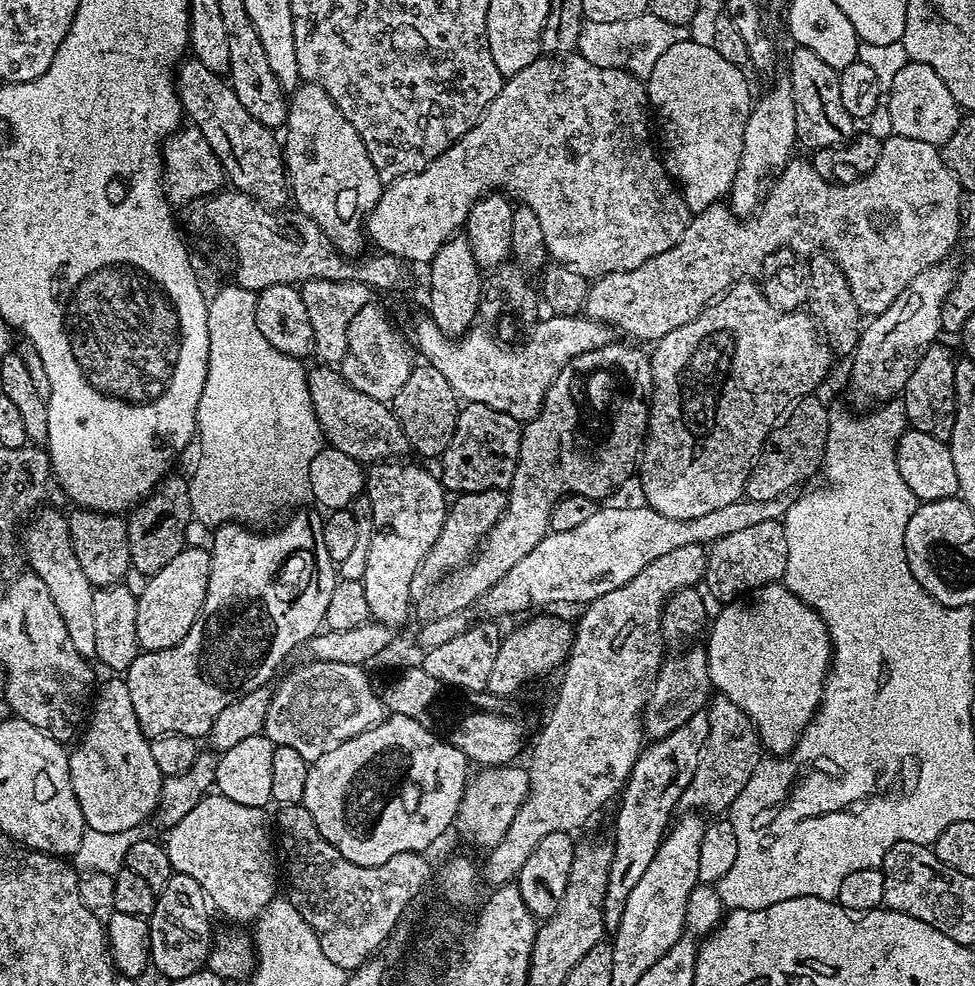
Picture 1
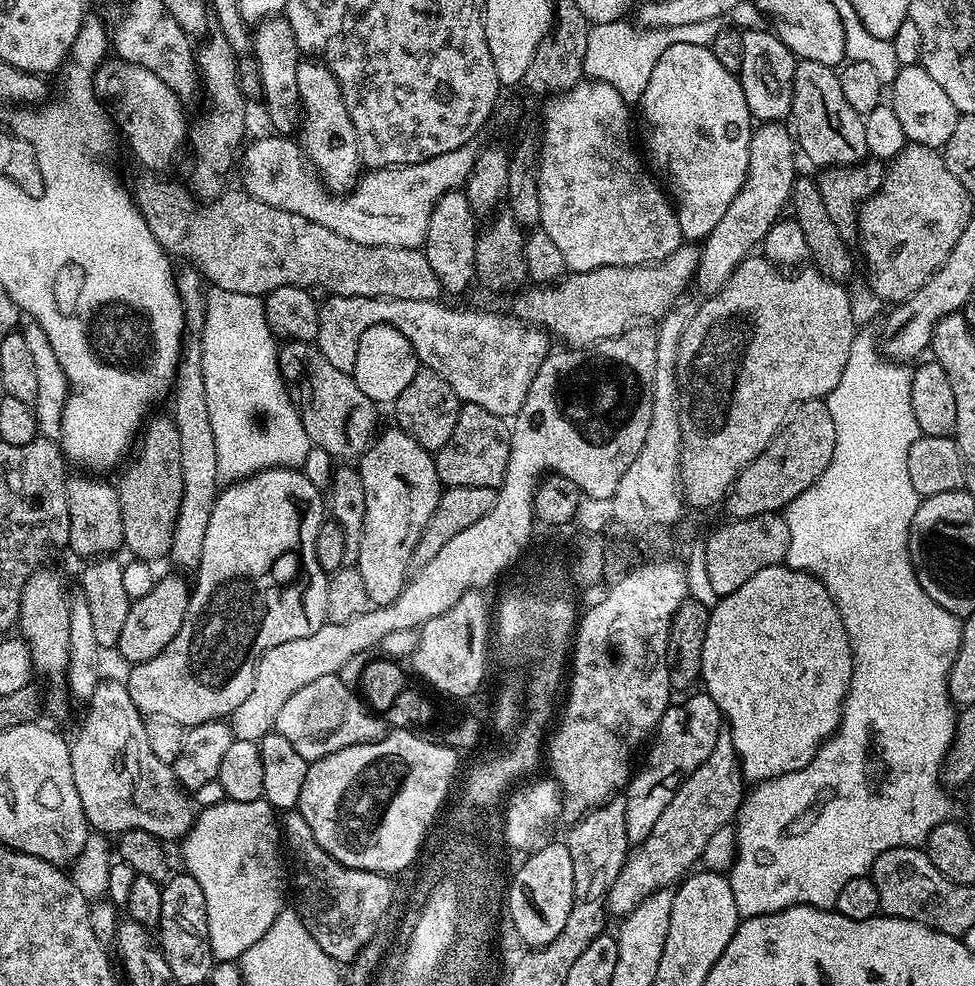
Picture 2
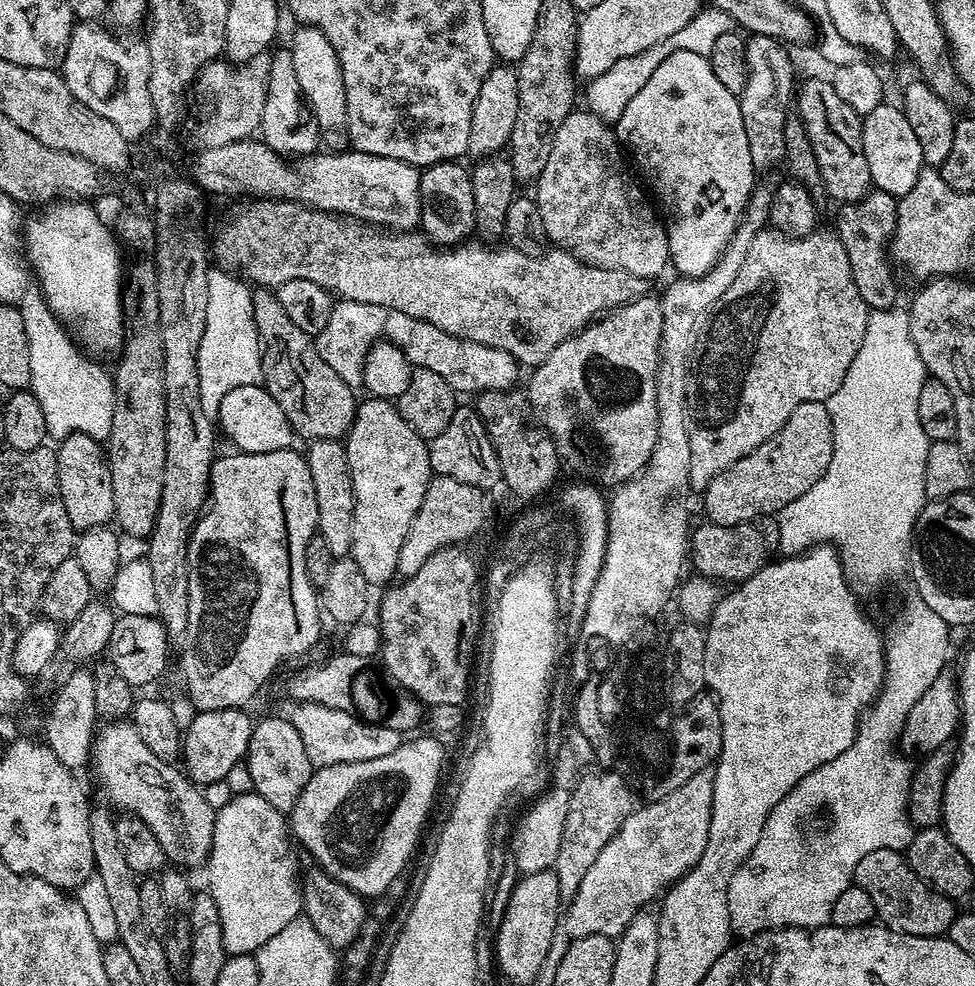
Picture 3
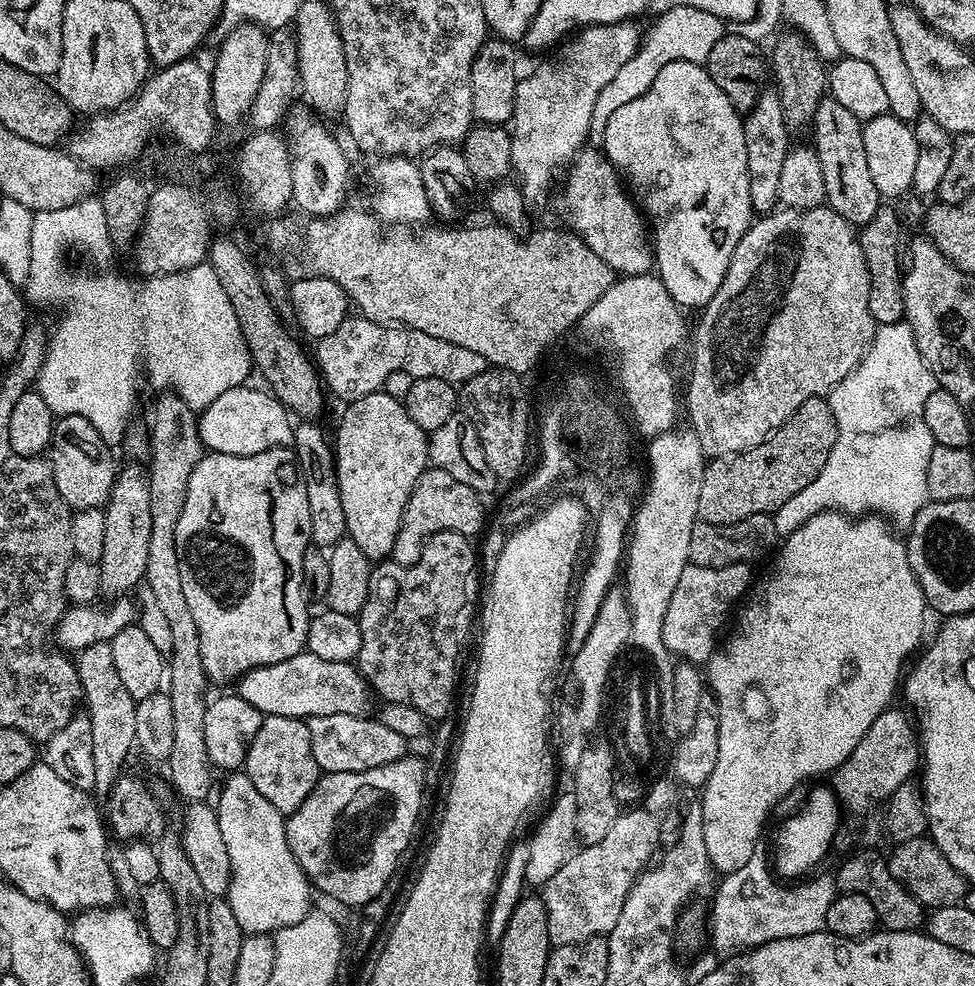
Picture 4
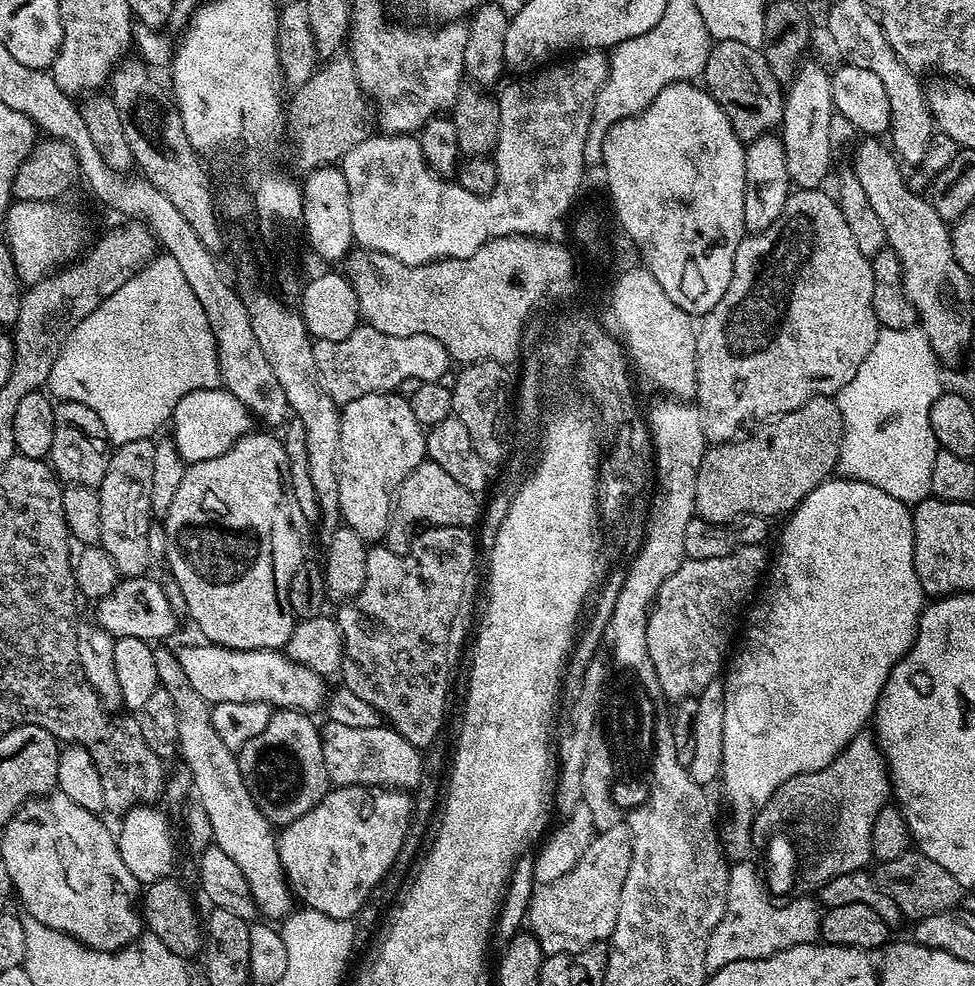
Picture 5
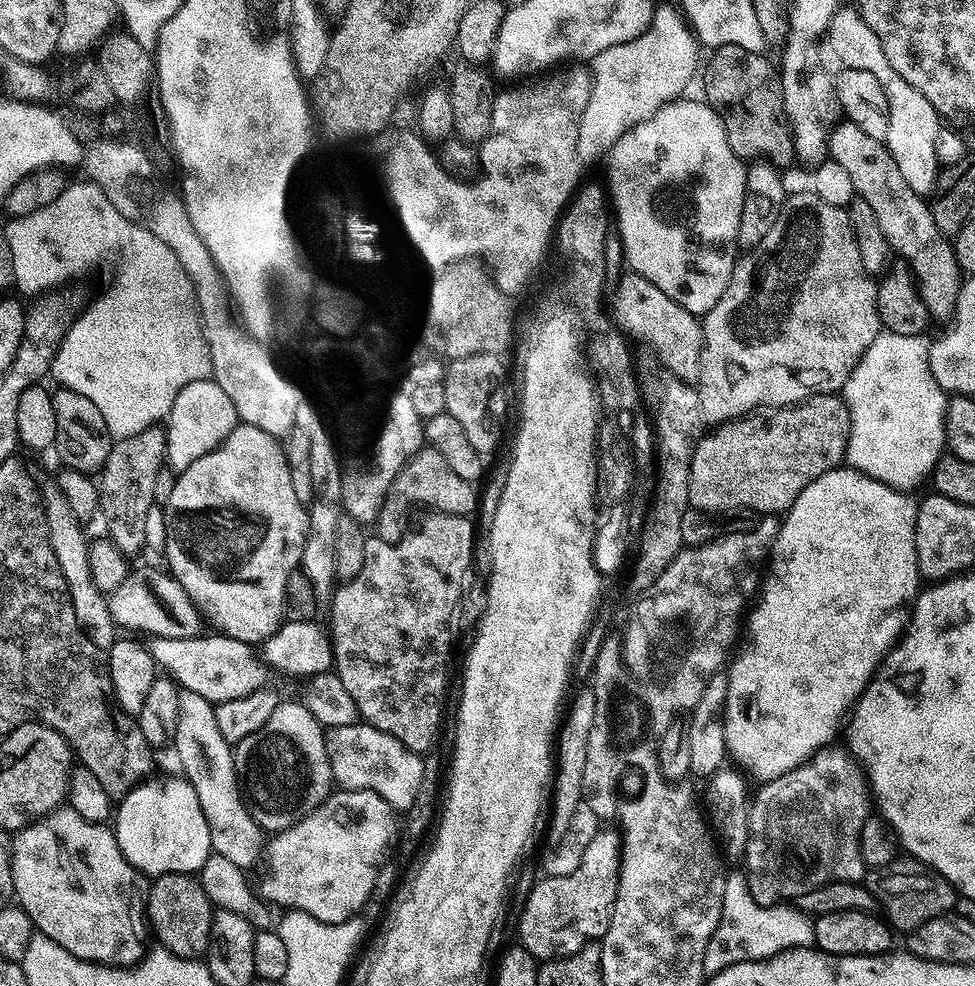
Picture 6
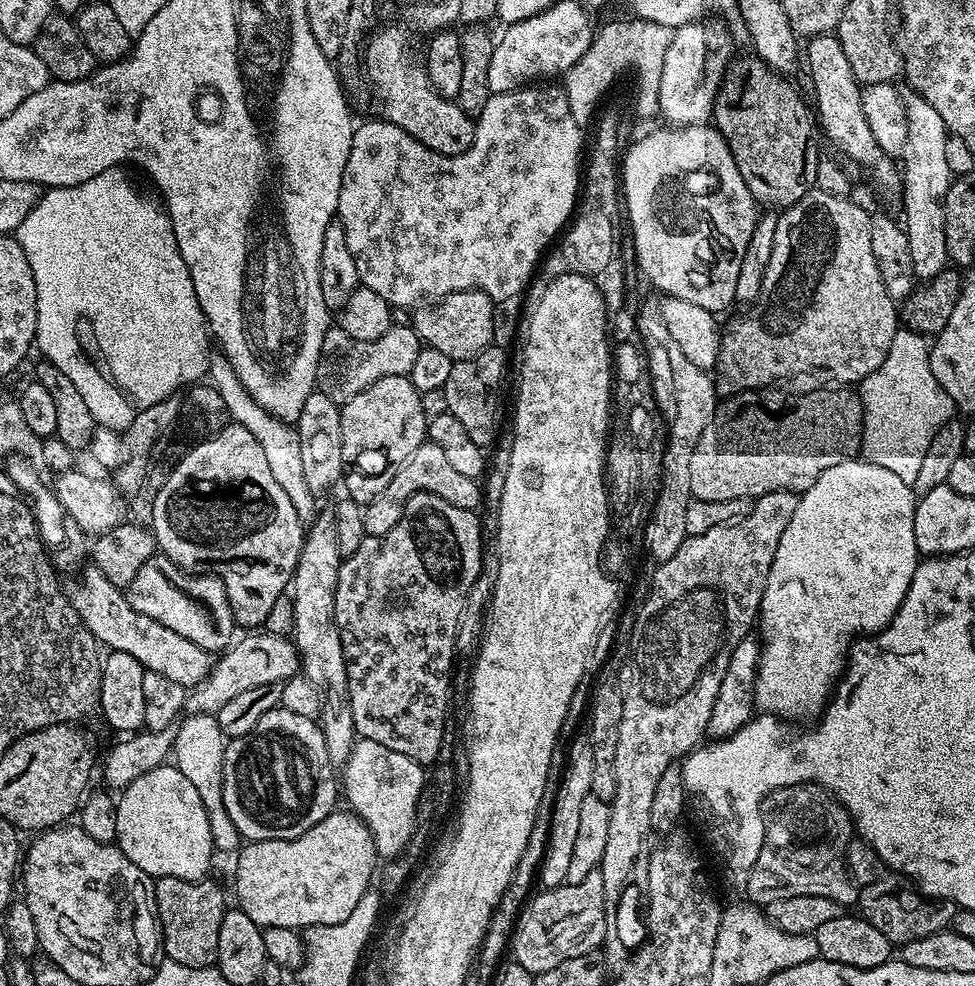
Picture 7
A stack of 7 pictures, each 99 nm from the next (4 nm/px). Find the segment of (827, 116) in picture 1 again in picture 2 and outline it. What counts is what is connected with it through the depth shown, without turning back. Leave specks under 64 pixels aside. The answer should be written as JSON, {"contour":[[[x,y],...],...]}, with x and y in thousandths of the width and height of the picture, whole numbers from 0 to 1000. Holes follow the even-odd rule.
{"contour":[[[830,61],[817,64],[812,88],[810,126],[824,161],[826,158],[831,165],[841,166],[840,168],[881,166],[891,157],[886,121],[864,96],[864,83],[857,69]]]}

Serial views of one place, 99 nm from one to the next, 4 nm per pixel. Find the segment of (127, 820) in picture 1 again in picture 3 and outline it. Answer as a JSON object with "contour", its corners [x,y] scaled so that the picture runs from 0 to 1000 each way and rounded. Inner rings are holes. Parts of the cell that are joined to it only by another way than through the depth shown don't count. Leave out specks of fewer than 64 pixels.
{"contour":[[[127,730],[116,731],[106,735],[102,742],[98,744],[95,752],[94,759],[94,779],[98,781],[98,785],[101,787],[101,791],[110,807],[108,810],[112,816],[115,816],[120,823],[131,825],[134,828],[139,828],[146,832],[146,834],[150,834],[150,838],[154,839],[154,842],[158,845],[158,850],[162,851],[163,857],[166,858],[166,862],[168,864],[168,869],[171,873],[176,873],[181,876],[182,879],[185,880],[199,880],[201,878],[208,879],[212,875],[213,868],[216,862],[216,855],[218,853],[218,844],[221,838],[221,830],[222,830],[222,819],[221,816],[216,816],[214,811],[207,805],[208,800],[203,798],[198,794],[196,790],[192,788],[192,786],[184,779],[177,775],[167,773],[166,770],[159,768],[157,764],[150,758],[150,753],[143,747],[142,742],[138,737]]]}

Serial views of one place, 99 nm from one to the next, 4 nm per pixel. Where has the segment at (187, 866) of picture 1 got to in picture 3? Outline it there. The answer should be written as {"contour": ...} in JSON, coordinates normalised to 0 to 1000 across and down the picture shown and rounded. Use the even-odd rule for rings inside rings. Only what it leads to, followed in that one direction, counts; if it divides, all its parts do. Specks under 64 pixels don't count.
{"contour":[[[259,803],[239,806],[234,811],[236,812],[228,819],[226,817],[223,820],[218,853],[211,875],[211,883],[213,882],[213,897],[211,897],[211,901],[219,911],[221,919],[224,920],[225,923],[225,933],[228,935],[228,953],[231,963],[235,969],[259,969],[269,958],[275,955],[277,951],[285,947],[286,943],[295,939],[297,935],[307,932],[307,929],[311,924],[311,904],[308,902],[306,884],[304,888],[304,870],[299,862],[299,860],[302,861],[302,858],[297,851],[297,842],[292,827],[289,824],[282,822],[281,817],[278,817],[277,813],[269,809],[268,806]]]}

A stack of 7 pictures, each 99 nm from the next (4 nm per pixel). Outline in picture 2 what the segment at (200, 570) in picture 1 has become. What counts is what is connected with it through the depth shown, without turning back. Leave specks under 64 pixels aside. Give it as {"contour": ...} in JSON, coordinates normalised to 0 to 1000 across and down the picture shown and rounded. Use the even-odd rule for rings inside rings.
{"contour":[[[168,584],[159,589],[154,598],[146,606],[134,610],[132,623],[126,632],[124,642],[121,643],[118,660],[123,660],[123,665],[131,669],[132,674],[145,673],[162,663],[187,639],[187,631],[191,627],[193,606],[195,603],[194,589],[189,589],[185,584]]]}

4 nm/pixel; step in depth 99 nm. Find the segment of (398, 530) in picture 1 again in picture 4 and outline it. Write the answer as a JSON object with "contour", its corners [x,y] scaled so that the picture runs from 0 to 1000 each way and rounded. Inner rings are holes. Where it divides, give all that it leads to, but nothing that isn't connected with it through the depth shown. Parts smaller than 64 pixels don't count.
{"contour":[[[395,396],[375,400],[354,414],[345,434],[343,463],[355,544],[367,550],[377,568],[394,570],[404,558],[416,509],[421,509],[429,485],[440,474],[439,442],[421,424],[413,409]]]}

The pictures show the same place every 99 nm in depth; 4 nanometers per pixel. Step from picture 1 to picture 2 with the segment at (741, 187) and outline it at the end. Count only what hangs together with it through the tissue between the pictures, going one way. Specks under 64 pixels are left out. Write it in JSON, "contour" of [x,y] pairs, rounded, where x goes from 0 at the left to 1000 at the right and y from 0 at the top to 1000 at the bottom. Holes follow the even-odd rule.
{"contour":[[[784,124],[771,135],[765,185],[761,185],[761,193],[753,197],[753,205],[749,205],[745,217],[741,217],[741,225],[736,225],[736,229],[732,229],[729,237],[720,244],[712,281],[712,292],[719,296],[719,301],[733,300],[742,292],[756,270],[774,253],[771,251],[783,244],[792,226],[801,222],[803,215],[800,214],[809,206],[812,187],[818,177],[818,147],[813,135],[804,129],[800,124]]]}

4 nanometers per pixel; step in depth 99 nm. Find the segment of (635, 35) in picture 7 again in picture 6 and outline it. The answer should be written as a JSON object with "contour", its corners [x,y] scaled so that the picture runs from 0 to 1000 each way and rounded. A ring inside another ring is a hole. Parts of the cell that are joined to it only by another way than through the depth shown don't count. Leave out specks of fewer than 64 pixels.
{"contour":[[[674,7],[669,13],[667,26],[657,37],[638,43],[634,47],[626,47],[626,51],[617,51],[617,55],[613,55],[605,62],[607,90],[605,101],[601,103],[601,112],[597,112],[591,149],[596,167],[603,168],[618,158],[621,161],[627,155],[630,144],[638,140],[638,136],[666,122],[679,108],[698,100],[703,96],[702,88],[709,83],[713,73],[715,76],[716,66],[719,64],[719,46],[702,16],[692,7],[689,8]]]}

